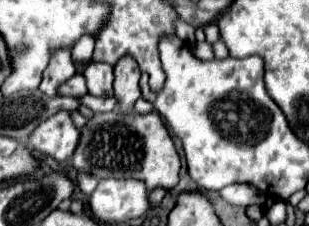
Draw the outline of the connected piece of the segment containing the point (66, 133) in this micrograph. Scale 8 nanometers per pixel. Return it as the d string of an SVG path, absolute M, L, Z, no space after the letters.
M59 111L37 125L29 135L29 145L55 161L69 161L79 141L79 129L73 125L69 111Z

